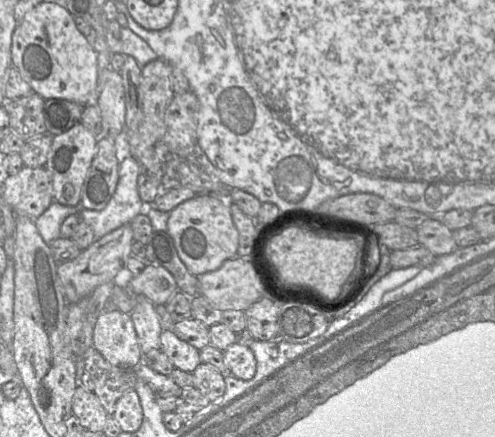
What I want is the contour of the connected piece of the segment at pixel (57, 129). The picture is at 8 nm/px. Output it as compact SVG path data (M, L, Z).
M45 99L43 115L47 133L62 134L79 124L84 106L64 99Z

